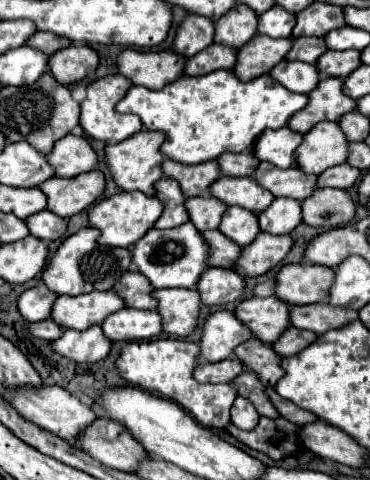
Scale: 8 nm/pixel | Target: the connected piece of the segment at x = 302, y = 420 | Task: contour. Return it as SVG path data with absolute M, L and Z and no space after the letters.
M266 388L266 394L268 394L268 398L270 398L270 402L276 406L276 410L278 410L278 414L280 416L284 416L286 420L290 420L290 422L294 422L294 424L310 424L310 422L314 422L314 420L318 420L316 416L312 416L312 412L304 412L302 408L298 408L296 404L292 404L290 400L284 400L284 398L280 398L278 394L276 394L276 390L274 388Z

